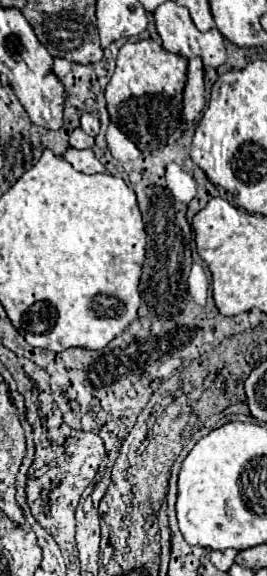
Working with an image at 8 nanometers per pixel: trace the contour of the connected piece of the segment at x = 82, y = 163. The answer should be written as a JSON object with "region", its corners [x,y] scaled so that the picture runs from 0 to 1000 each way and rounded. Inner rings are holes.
{"region":[[[255,257],[255,264],[240,267],[240,274],[307,302],[375,302],[397,299],[397,292],[382,288],[382,281],[352,271],[352,264],[337,257],[322,260],[277,260]]]}

